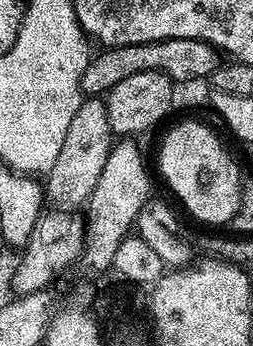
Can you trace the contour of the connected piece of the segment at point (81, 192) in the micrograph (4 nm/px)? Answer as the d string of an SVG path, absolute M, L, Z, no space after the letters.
M83 100L76 115L72 115L72 124L68 126L68 135L64 139L64 147L60 147L60 155L56 155L56 163L52 163L50 172L45 174L45 200L49 204L51 201L54 204L51 206L58 211L81 210L89 202L92 191L96 191L96 182L100 179L100 171L104 171L111 144L105 100Z

